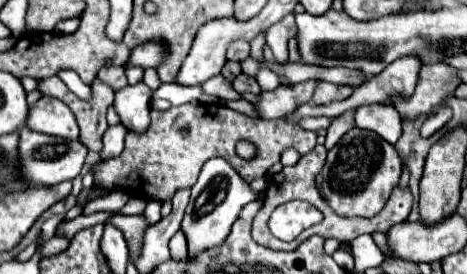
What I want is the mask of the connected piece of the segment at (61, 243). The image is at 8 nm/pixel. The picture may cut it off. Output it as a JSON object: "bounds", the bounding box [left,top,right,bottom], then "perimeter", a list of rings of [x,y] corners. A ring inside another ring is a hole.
{"bounds":[41,237,69,257],"perimeter":[[[51,237],[47,243],[43,243],[41,247],[41,257],[53,257],[63,253],[69,247],[69,239],[67,237]]]}

